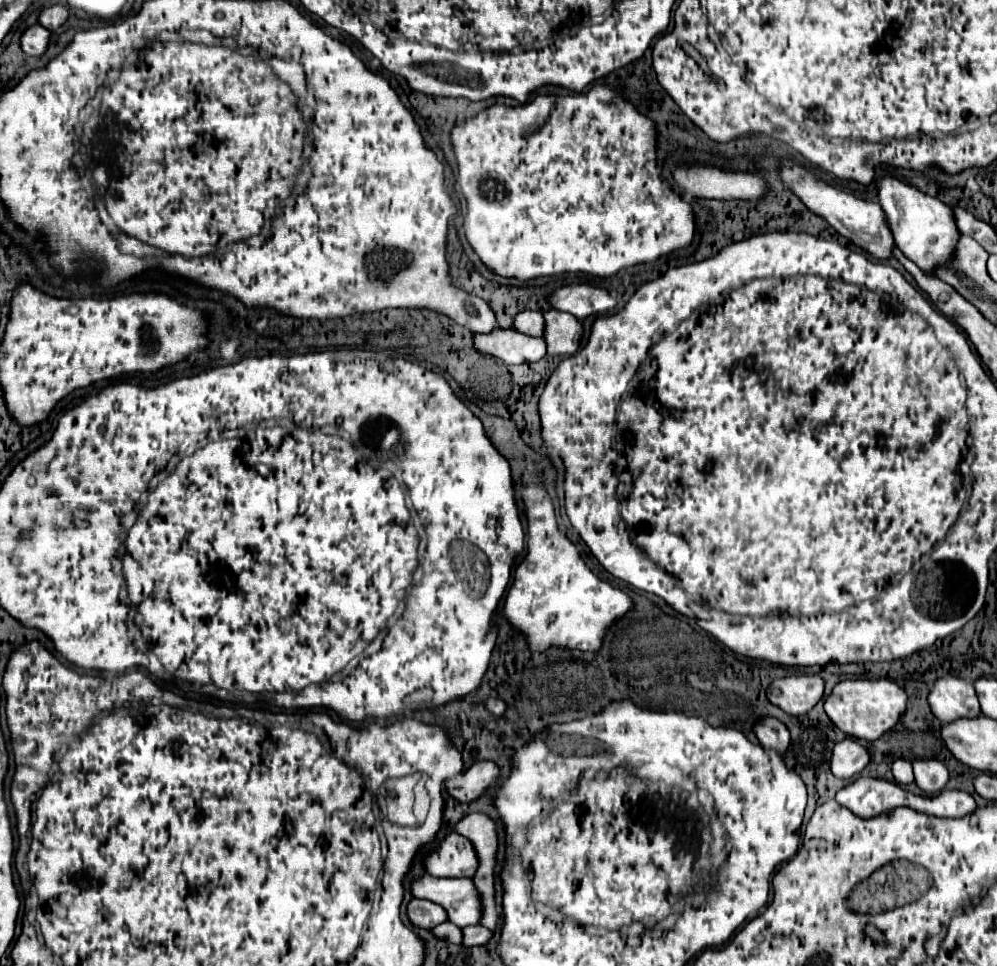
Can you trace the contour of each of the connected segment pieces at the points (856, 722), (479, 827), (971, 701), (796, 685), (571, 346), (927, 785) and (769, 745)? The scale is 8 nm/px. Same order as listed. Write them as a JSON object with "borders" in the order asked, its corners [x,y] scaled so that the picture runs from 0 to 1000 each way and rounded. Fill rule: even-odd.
{"borders":[[[[890,703],[844,705],[844,707],[838,709],[836,717],[829,722],[827,736],[829,736],[831,744],[846,759],[876,769],[876,767],[886,763],[892,755],[896,755],[902,748],[902,744],[910,736],[910,717],[900,707],[890,705]]],[[[472,842],[456,856],[458,862],[472,869],[480,879],[480,902],[476,904],[476,918],[484,927],[484,958],[492,964],[498,960],[498,933],[496,933],[496,895],[498,895],[498,852],[486,842]]],[[[948,699],[940,703],[932,717],[932,730],[944,748],[984,742],[984,732],[976,709],[964,701]]],[[[797,699],[777,703],[769,713],[769,722],[789,740],[799,742],[811,738],[823,726],[825,715],[827,707],[821,699]]],[[[553,320],[545,324],[549,343],[545,351],[549,353],[549,365],[551,367],[575,367],[585,349],[585,334],[571,324]]],[[[924,786],[916,788],[918,811],[930,823],[940,823],[952,808],[952,798],[940,786]]],[[[773,742],[765,744],[763,748],[757,751],[757,761],[767,777],[775,775],[783,784],[787,784],[787,780],[791,775],[791,757],[783,746],[773,744]]]]}

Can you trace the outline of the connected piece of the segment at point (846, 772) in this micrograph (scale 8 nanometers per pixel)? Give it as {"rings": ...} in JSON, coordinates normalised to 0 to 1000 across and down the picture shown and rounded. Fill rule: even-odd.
{"rings":[[[846,765],[836,773],[831,794],[834,800],[842,806],[854,806],[856,802],[864,800],[866,794],[872,790],[872,780],[866,771],[856,765]]]}

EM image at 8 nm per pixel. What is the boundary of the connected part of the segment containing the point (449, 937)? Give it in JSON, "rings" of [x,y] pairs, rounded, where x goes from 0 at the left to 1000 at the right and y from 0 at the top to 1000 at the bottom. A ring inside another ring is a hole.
{"rings":[[[446,953],[444,958],[436,960],[434,966],[440,970],[440,972],[446,972],[448,976],[464,976],[464,964],[452,955],[452,953]]]}

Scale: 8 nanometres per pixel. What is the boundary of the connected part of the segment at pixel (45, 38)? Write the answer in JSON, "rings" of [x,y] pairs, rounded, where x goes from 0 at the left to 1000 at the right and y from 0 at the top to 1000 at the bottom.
{"rings":[[[33,26],[33,28],[29,28],[23,34],[23,38],[21,38],[21,51],[25,53],[25,57],[41,59],[47,53],[47,49],[49,49],[49,40],[51,40],[51,32],[49,30]]]}

